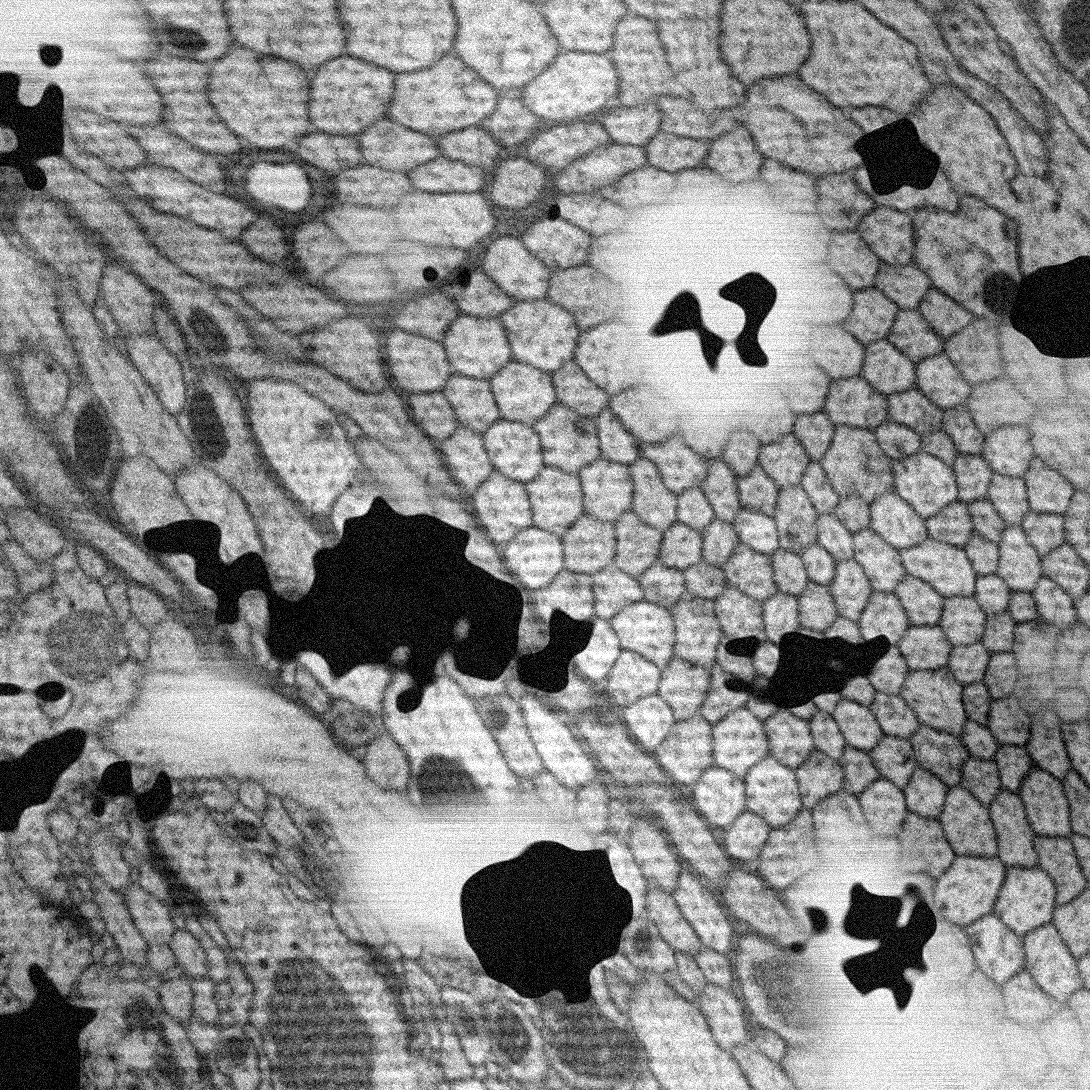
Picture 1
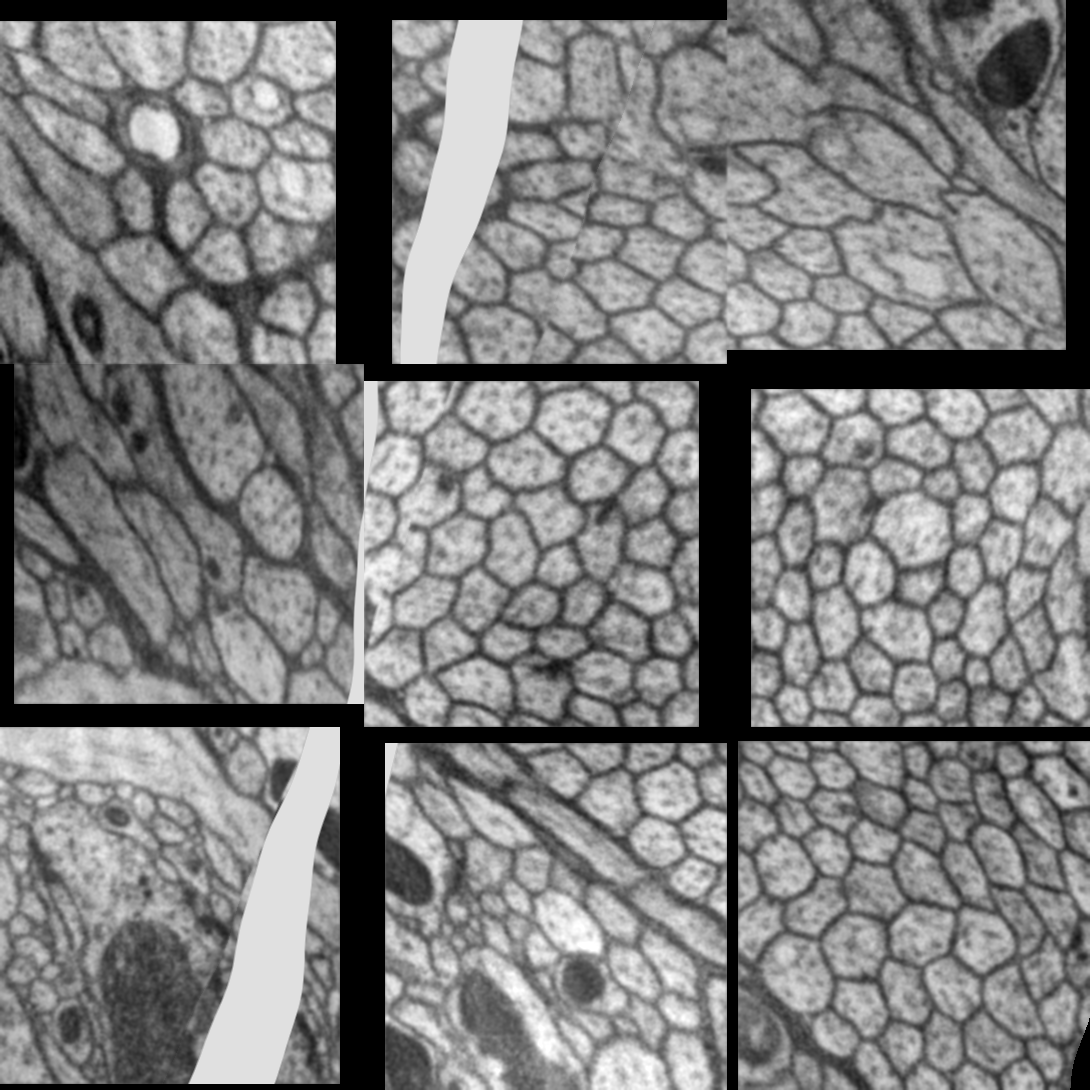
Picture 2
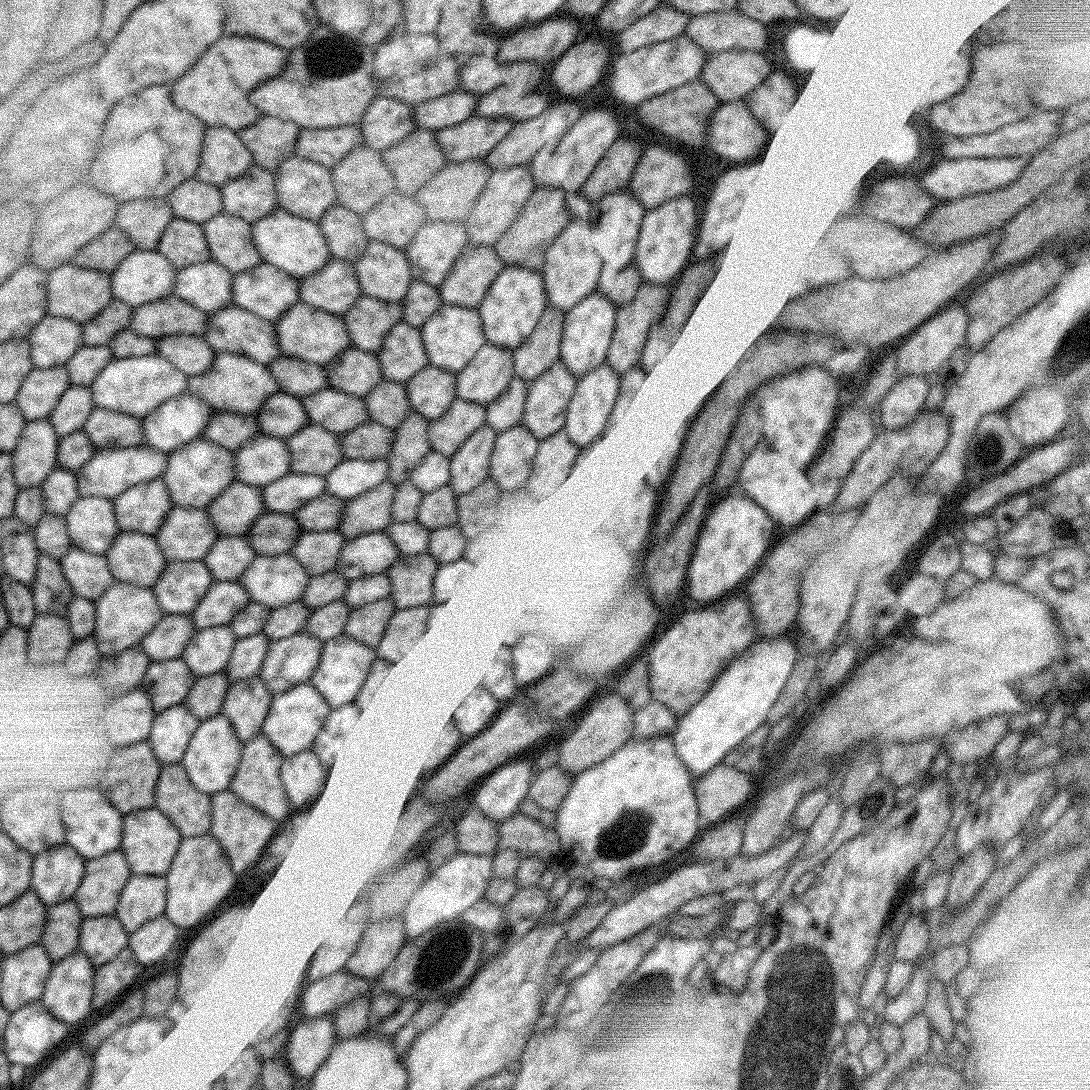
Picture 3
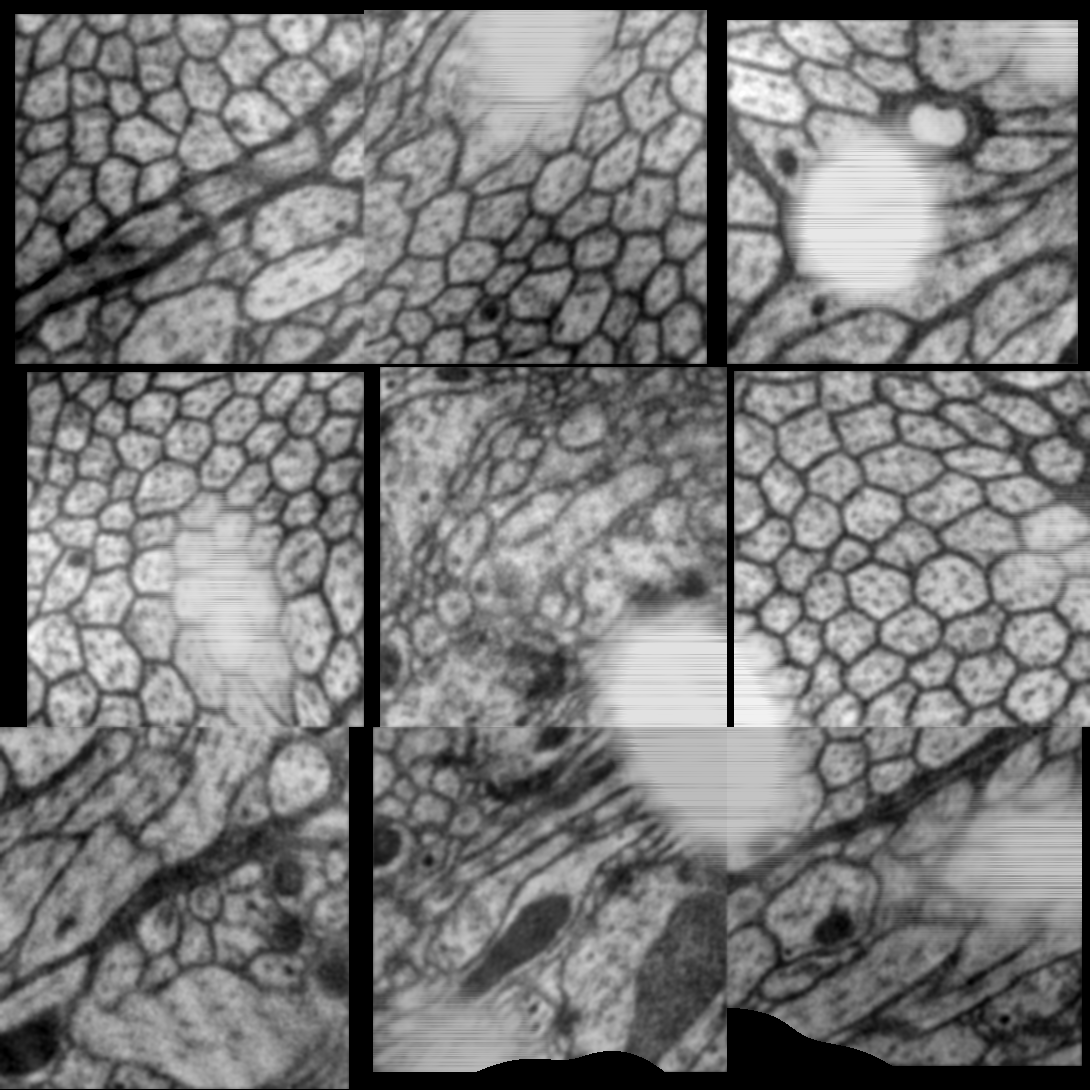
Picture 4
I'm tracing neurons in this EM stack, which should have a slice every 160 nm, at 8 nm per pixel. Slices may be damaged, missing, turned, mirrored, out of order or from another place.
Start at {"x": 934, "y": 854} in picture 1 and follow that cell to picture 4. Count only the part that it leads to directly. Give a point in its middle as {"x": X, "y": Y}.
{"x": 151, "y": 629}

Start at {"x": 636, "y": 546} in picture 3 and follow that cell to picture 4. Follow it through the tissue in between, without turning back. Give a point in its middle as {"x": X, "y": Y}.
{"x": 299, "y": 85}

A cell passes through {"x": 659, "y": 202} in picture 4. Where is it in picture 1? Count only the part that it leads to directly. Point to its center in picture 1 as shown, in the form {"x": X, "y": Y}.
{"x": 850, "y": 401}

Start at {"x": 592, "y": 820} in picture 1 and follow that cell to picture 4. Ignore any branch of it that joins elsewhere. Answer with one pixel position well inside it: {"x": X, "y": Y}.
{"x": 377, "y": 733}

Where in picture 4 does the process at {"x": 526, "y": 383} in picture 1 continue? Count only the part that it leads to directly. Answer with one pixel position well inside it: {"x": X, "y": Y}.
{"x": 1037, "y": 640}

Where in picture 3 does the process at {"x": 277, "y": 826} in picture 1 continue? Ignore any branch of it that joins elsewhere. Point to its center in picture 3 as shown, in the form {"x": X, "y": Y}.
{"x": 661, "y": 899}

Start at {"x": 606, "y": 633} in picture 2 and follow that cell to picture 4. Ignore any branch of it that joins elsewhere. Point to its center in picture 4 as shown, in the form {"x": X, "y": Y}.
{"x": 51, "y": 43}

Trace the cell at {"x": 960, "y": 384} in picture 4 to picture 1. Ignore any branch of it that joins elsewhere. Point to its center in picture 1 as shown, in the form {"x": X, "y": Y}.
{"x": 635, "y": 126}

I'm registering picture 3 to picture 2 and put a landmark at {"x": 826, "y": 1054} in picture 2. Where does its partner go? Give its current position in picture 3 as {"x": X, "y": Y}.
{"x": 153, "y": 962}

